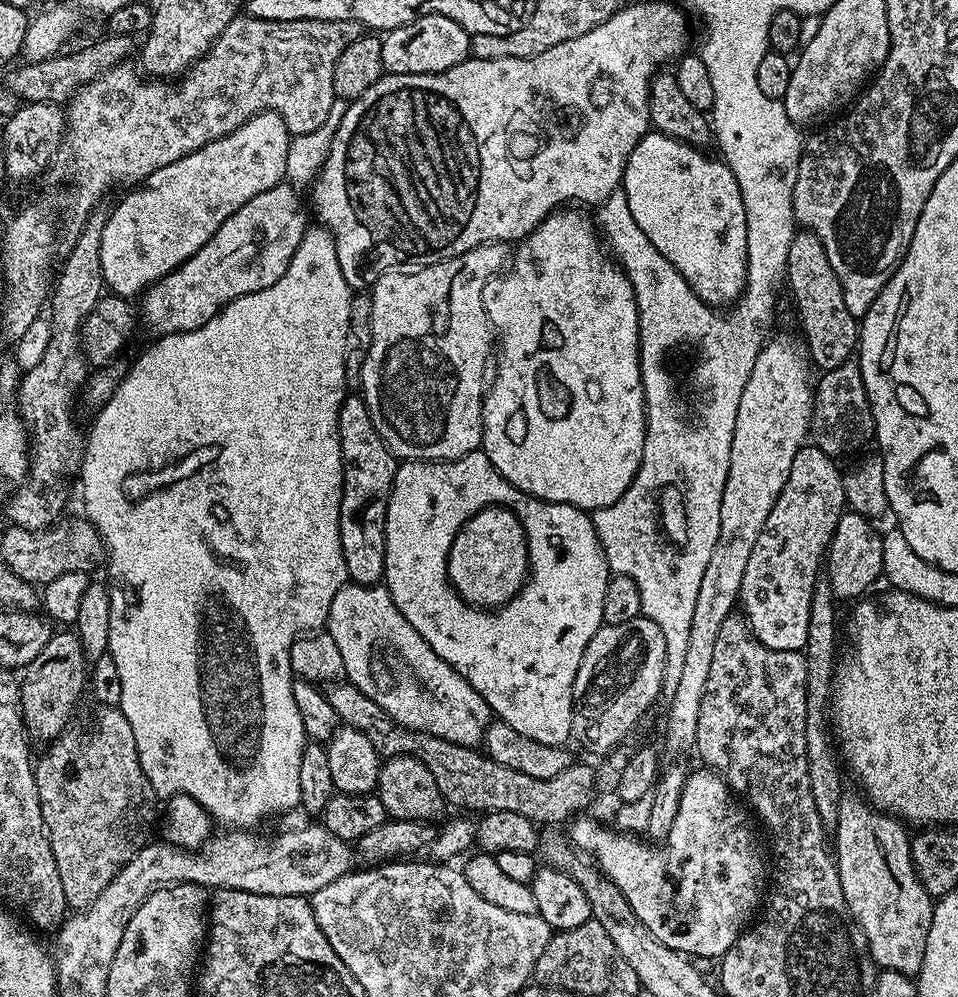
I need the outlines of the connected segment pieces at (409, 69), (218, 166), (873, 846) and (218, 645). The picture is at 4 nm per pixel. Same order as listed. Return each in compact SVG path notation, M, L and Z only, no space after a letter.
M431 12L414 22L385 31L380 41L382 62L388 74L434 74L445 72L469 59L472 36L458 22Z
M260 112L257 116L250 117L245 124L238 126L231 132L229 136L218 138L214 142L210 142L206 146L202 146L198 150L194 150L190 154L186 154L182 158L178 158L178 162L170 162L170 166L162 166L158 170L154 170L154 174L150 174L145 180L140 181L131 189L129 196L124 196L120 200L120 205L116 209L108 212L108 221L102 230L102 274L104 275L105 285L115 295L125 298L139 297L145 288L148 288L156 281L160 280L166 274L170 274L182 262L191 260L194 254L198 254L198 250L202 250L202 246L206 246L206 242L210 242L210 238L214 238L214 234L218 230L218 226L222 226L222 222L226 222L226 218L230 218L230 214L234 214L238 210L242 210L242 206L246 206L246 202L250 202L250 198L254 198L258 194L262 194L266 190L270 190L275 184L281 183L285 179L288 171L288 141L290 133L286 122L282 122L282 118L276 112Z
M844 794L838 806L834 855L846 906L866 938L877 969L915 977L928 949L934 900L914 870L907 830L897 817L872 807L863 795Z
M288 272L274 282L274 286L266 286L266 290L258 290L254 294L239 296L225 308L220 309L206 326L200 330L189 332L169 332L161 335L157 344L152 344L132 364L132 369L121 379L116 392L106 401L103 409L95 413L96 421L92 429L87 429L84 446L84 461L80 467L78 485L84 491L83 515L98 530L104 543L107 563L112 563L112 573L106 578L110 602L109 644L107 655L114 658L114 666L118 666L118 675L122 678L122 698L118 705L120 713L130 722L130 730L134 730L134 738L138 742L138 758L142 762L142 770L150 782L157 797L189 796L194 798L208 811L209 817L217 825L229 824L232 830L252 830L259 820L272 816L275 812L288 812L300 803L300 787L298 786L298 766L302 766L302 750L306 743L304 724L306 718L298 712L294 698L294 673L290 666L290 650L292 643L301 634L320 630L328 623L330 602L334 602L334 594L349 583L346 570L346 558L342 558L342 538L340 537L340 503L342 502L342 486L344 485L344 463L340 453L340 435L338 434L338 410L344 405L346 381L344 379L344 358L346 355L346 334L350 326L350 310L352 309L353 288L346 282L343 274L314 274L314 272Z

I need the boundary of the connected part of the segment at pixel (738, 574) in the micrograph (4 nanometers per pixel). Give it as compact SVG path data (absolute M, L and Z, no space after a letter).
M780 336L777 340L772 338L765 343L754 362L754 370L750 370L750 378L746 378L746 390L742 390L742 398L738 402L738 418L734 418L734 438L730 446L730 470L726 474L726 486L722 490L718 542L714 542L710 562L702 573L698 602L694 602L694 622L690 622L690 646L686 646L686 662L682 662L678 690L670 693L672 702L668 706L668 722L664 726L664 752L662 748L663 759L665 756L665 761L668 762L679 761L680 752L687 748L689 751L696 743L698 710L702 710L702 694L706 694L706 677L710 674L710 665L714 659L714 642L718 642L718 630L722 630L722 622L733 615L737 607L742 574L746 574L750 550L754 550L754 542L758 542L758 534L762 534L762 526L766 526L766 518L770 518L770 510L774 510L774 502L778 502L778 494L782 494L786 478L790 478L794 454L798 454L798 450L805 447L806 437L812 426L814 368L810 363L807 347L799 339L796 340L790 336Z

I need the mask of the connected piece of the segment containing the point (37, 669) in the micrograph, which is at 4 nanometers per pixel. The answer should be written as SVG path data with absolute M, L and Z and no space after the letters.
M60 630L52 635L50 642L42 646L42 654L34 658L27 668L23 669L20 680L20 714L24 718L24 726L29 737L51 742L57 736L61 736L69 727L68 719L72 716L72 711L76 708L76 703L80 700L80 695L85 695L86 685L90 680L90 661L84 656L84 647L75 631Z

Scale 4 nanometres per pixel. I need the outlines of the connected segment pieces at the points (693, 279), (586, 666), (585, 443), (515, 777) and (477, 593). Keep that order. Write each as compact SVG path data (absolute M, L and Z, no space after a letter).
M649 131L648 135L642 137L636 143L630 158L626 162L622 190L626 194L626 202L630 202L630 214L634 214L634 222L638 222L642 234L646 234L646 238L650 238L650 242L654 242L658 254L662 254L662 258L666 258L670 262L670 266L674 266L674 270L678 270L678 274L682 274L682 278L686 278L686 282L692 287L694 294L698 294L698 298L702 298L702 302L706 302L712 305L713 308L720 310L725 306L735 304L743 296L744 289L748 287L746 206L742 206L742 190L738 190L738 182L734 178L734 174L728 169L727 164L724 163L723 159L717 158L715 155L713 155L714 157L707 156L704 152L707 151L691 144L684 144L672 136L667 136L664 132Z
M642 614L630 622L604 624L590 638L586 646L586 654L582 658L582 666L578 666L578 674L574 678L572 691L572 736L580 739L592 752L607 754L619 749L620 744L632 732L632 727L648 712L648 707L662 696L664 686L664 665L666 658L666 638L662 638L662 630L654 622L650 622Z
M568 210L551 212L529 236L519 241L515 245L510 267L503 274L489 280L484 288L484 306L488 319L491 327L498 333L498 355L494 360L494 375L484 393L482 451L507 480L515 488L526 493L529 498L567 504L570 508L595 510L618 502L618 498L626 494L642 462L642 450L646 442L646 410L644 387L640 377L638 306L628 276L606 251L593 221L589 217L588 221L580 212L564 211Z
M333 682L327 685L326 699L334 708L335 719L340 720L341 725L354 730L362 730L362 734L366 734L366 738L370 738L370 743L374 746L374 750L378 750L380 757L413 756L416 760L420 760L422 766L426 766L426 770L430 770L430 774L434 774L434 782L438 782L438 790L451 807L453 804L456 808L477 808L477 813L480 814L510 810L510 814L522 814L522 818L530 818L537 826L543 826L543 824L548 824L544 826L560 826L564 819L567 821L569 818L583 813L580 811L591 802L592 795L597 795L596 777L598 772L595 767L591 768L588 764L573 762L565 772L558 773L554 778L532 778L527 774L519 773L518 770L508 769L506 766L500 765L476 748L467 748L461 744L446 742L434 734L426 734L413 728L404 728L400 724L395 724L382 710L382 706L378 706L378 702L366 698L366 694L362 694L362 690L358 690L347 682Z
M494 506L484 528L484 512L474 514L458 530L448 555L448 577L457 594L475 608L495 610L509 604L524 589L528 580L528 543L526 530L514 510Z

